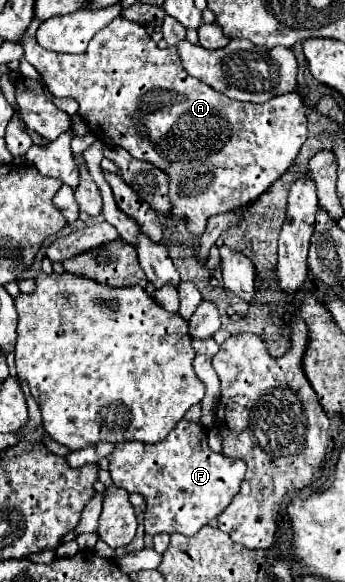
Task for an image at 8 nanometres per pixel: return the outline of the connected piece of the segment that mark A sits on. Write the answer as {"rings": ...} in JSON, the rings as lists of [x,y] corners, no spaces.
{"rings":[[[117,17],[111,25],[103,27],[81,55],[47,51],[27,33],[19,37],[19,45],[23,47],[25,59],[41,73],[47,89],[55,97],[73,97],[79,103],[79,115],[99,141],[123,147],[135,159],[153,163],[167,173],[171,213],[185,217],[187,229],[193,237],[203,235],[209,217],[241,209],[257,201],[289,169],[307,139],[305,105],[295,91],[259,105],[231,101],[223,93],[191,77],[181,65],[177,47],[157,47],[143,25],[127,19]]]}

